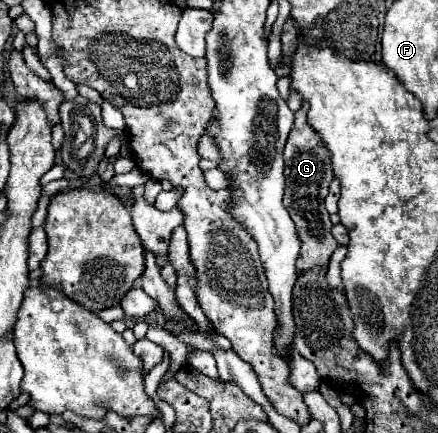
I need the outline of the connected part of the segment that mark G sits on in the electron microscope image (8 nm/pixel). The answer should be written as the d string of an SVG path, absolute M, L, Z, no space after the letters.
M303 102L303 106L295 112L295 124L285 144L285 196L283 204L287 212L291 214L297 234L301 240L301 254L297 258L297 272L301 270L327 270L329 260L337 248L335 238L331 236L331 220L329 212L325 210L325 196L327 188L333 180L333 166L329 160L329 150L325 150L325 142L321 142L319 134L309 126L307 122L307 110L309 104Z

